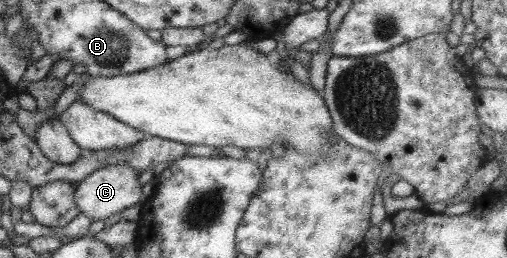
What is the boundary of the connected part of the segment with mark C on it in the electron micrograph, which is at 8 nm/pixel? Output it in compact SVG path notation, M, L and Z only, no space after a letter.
M125 163L110 164L106 167L92 171L78 183L73 193L74 205L79 213L83 213L91 221L106 219L109 215L128 209L134 204L139 204L142 197L140 193L141 185L138 183L139 174Z

